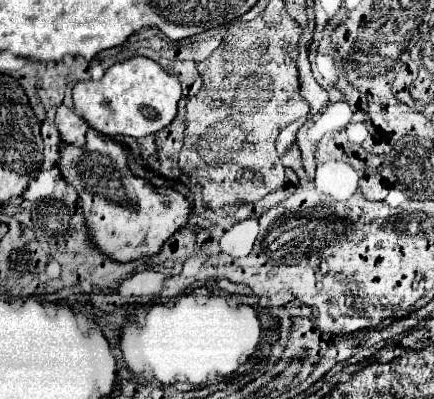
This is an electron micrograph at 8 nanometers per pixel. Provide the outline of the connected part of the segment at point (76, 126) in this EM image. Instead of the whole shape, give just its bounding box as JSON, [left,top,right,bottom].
[55,107,89,145]

